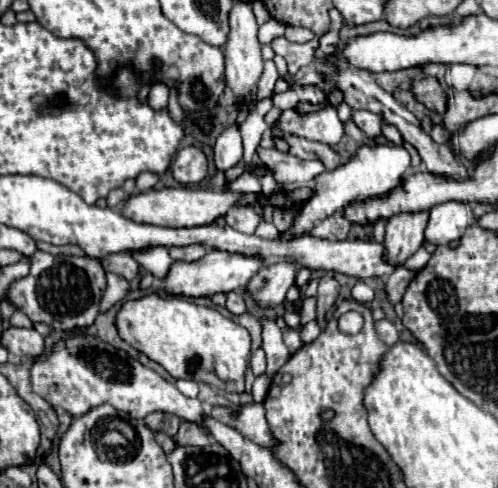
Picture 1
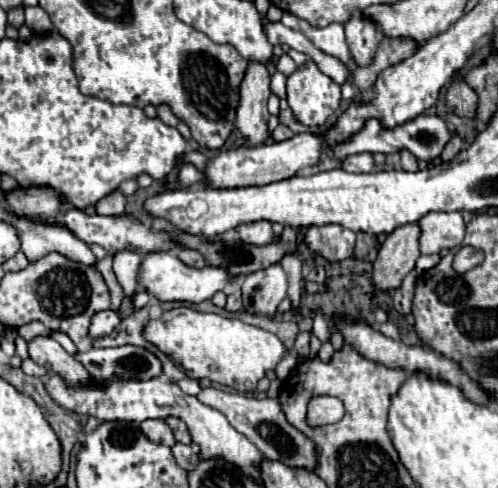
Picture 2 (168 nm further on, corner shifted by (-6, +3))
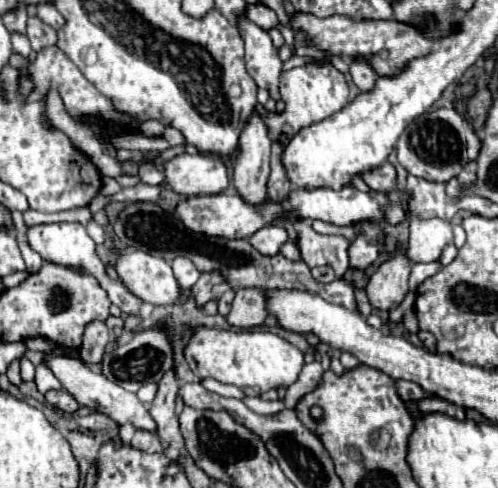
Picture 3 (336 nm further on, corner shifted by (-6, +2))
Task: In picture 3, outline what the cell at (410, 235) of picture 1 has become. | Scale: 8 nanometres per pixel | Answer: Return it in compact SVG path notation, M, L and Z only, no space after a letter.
M402 245L396 247L396 253L384 261L366 285L366 295L372 307L380 311L392 311L408 293L408 275L412 263L402 253Z

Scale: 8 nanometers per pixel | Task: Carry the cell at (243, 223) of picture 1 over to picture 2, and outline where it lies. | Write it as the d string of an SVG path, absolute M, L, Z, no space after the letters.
M266 220L242 224L242 226L238 226L238 234L240 234L242 242L250 242L254 246L264 246L264 244L270 244L274 240L272 224Z

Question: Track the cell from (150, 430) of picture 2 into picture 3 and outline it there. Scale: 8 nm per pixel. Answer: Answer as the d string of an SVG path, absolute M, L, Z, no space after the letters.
M136 431L136 435L132 437L132 447L148 451L148 453L162 453L164 451L164 445L158 439L158 435L150 433L150 431Z

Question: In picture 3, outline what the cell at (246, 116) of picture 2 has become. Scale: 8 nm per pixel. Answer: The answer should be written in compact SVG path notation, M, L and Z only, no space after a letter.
M254 113L240 133L240 147L234 159L234 187L238 195L242 195L248 203L262 203L268 197L266 179L270 173L270 143L272 141L268 137L268 127L264 119L258 113Z

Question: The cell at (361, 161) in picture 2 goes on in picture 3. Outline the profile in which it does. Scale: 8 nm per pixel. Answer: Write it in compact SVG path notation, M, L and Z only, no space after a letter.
M384 163L374 171L366 171L366 175L360 175L360 177L372 191L378 191L378 193L388 193L396 187L396 171L390 163Z

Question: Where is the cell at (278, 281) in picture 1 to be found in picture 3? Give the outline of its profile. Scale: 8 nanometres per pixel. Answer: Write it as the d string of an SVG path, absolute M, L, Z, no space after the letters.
M252 287L252 289L238 289L236 291L236 299L232 303L232 311L228 313L228 323L234 327L256 327L262 325L264 319L268 317L268 309L266 309L266 293L264 289Z

